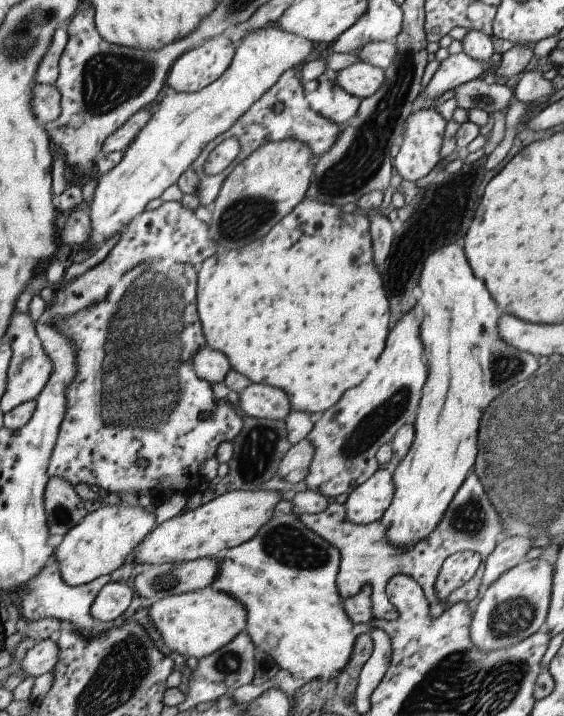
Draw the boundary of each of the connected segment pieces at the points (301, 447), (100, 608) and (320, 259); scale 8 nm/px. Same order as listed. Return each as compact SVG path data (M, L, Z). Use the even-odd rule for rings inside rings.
M307 438L289 447L285 456L279 462L277 476L283 482L297 482L299 479L304 480L307 474L311 459L313 456L313 446L309 444Z
M109 581L97 592L89 612L95 620L109 623L109 621L125 612L131 598L133 598L133 593L133 590L125 583Z
M305 196L299 204L295 205L295 208L291 208L291 212L287 212L277 224L273 224L271 230L259 240L253 240L240 249L215 251L215 254L196 267L196 313L206 346L211 350L222 352L227 357L231 370L245 376L250 383L267 384L285 392L291 406L290 410L307 412L313 417L325 412L341 398L343 392L353 388L364 379L383 350L389 330L389 300L387 300L385 290L381 288L381 270L375 268L371 245L369 221L365 215L358 212L344 213L335 204L323 204Z

